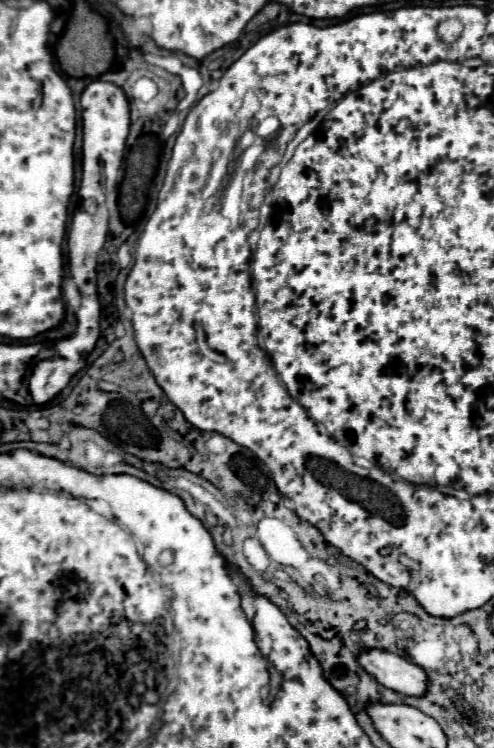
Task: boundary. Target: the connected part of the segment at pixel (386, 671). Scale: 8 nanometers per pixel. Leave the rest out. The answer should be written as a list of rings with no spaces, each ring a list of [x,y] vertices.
[[[360,649],[358,663],[366,669],[380,685],[398,691],[402,695],[424,695],[426,693],[426,675],[424,671],[402,659],[400,655],[388,649]]]

